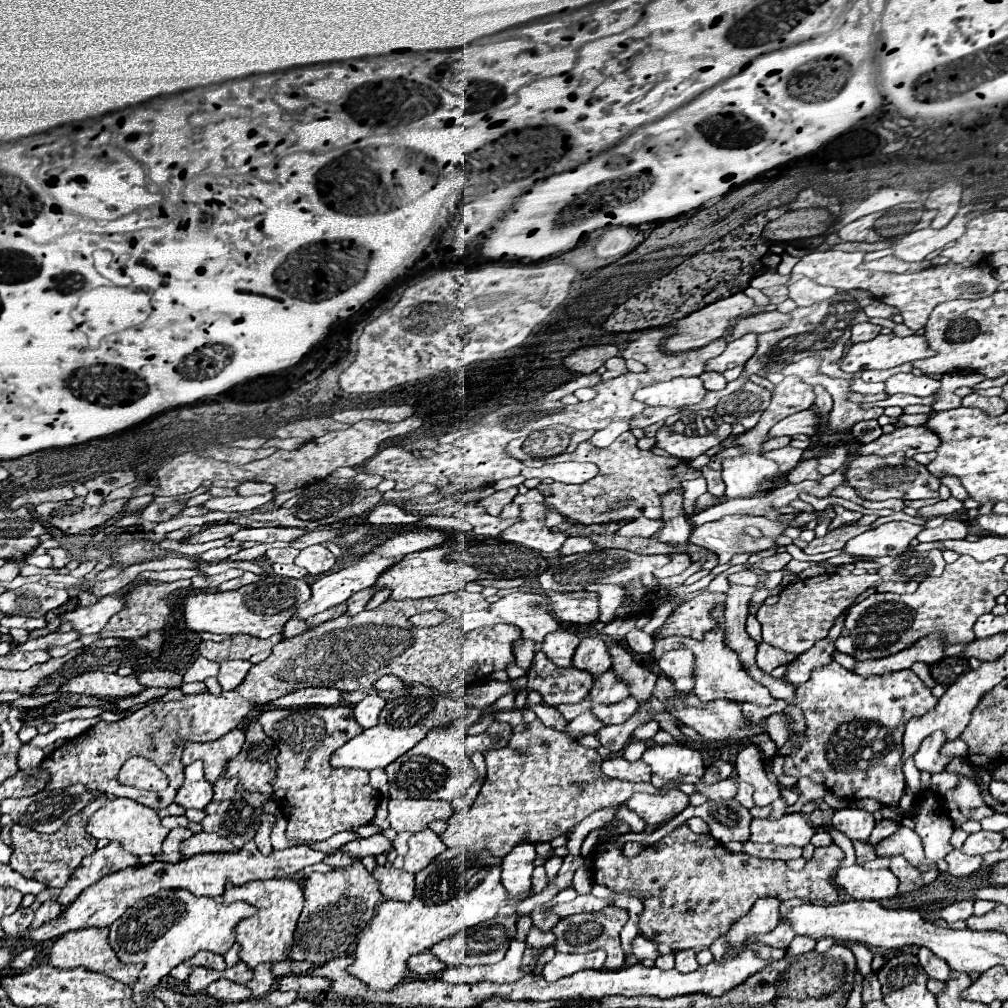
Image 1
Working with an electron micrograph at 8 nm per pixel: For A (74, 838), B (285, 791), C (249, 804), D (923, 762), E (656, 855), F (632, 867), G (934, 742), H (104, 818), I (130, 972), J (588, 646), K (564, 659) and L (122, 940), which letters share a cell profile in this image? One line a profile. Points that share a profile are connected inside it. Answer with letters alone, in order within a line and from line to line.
A
B
C
D G
E F
H
I
J
K
L

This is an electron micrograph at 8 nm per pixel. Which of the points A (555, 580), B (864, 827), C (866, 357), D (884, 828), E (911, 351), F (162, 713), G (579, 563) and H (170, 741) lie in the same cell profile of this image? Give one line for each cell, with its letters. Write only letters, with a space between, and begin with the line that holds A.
A G
B
C E
D
F H

